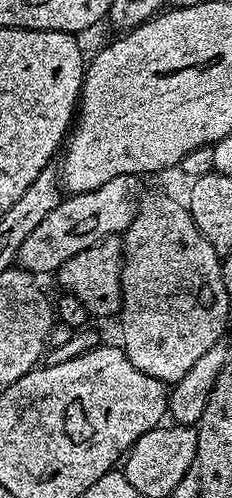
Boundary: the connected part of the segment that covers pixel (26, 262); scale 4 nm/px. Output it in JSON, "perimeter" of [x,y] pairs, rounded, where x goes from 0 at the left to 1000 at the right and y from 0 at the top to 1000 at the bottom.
{"perimeter":[[[526,353],[487,357],[487,365],[453,365],[453,373],[418,373],[418,382],[397,386],[293,392],[246,414],[246,422],[224,422],[138,462],[125,478],[91,486],[91,502],[73,516],[78,536],[138,550],[172,550],[168,546],[237,550],[297,518],[315,518],[315,510],[384,502],[384,494],[431,490],[457,474],[543,466],[608,408],[599,369],[603,363],[578,353]]]}

